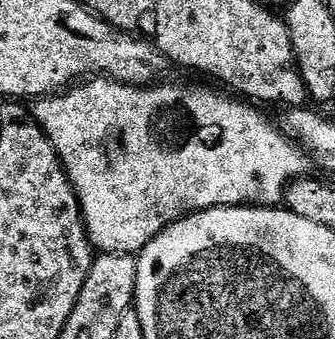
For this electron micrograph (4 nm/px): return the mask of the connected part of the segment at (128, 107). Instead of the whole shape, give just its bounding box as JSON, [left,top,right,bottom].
[33,78,312,253]

